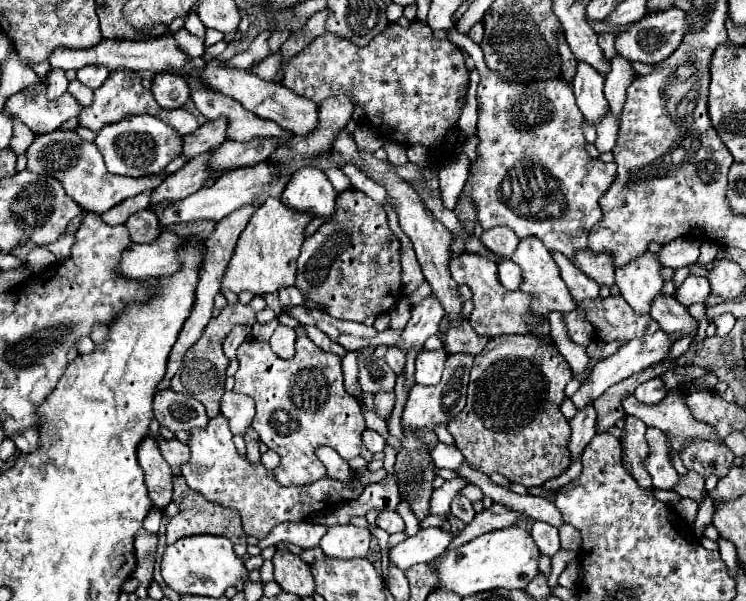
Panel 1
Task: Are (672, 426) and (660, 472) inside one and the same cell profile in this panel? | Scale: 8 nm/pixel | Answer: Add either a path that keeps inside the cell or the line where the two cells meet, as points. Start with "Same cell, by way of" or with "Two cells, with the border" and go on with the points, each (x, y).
Two cells, with the border (647, 426), (657, 427), (658, 429), (661, 429), (667, 435), (667, 438), (669, 438), (669, 444), (671, 447), (671, 460), (679, 476)

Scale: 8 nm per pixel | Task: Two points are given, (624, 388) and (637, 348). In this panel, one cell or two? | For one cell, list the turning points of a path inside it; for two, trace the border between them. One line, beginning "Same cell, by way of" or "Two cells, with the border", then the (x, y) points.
Two cells, with the border (592, 403), (612, 385), (616, 385), (616, 383), (620, 383), (620, 381), (640, 373), (640, 371), (648, 367), (663, 362)

